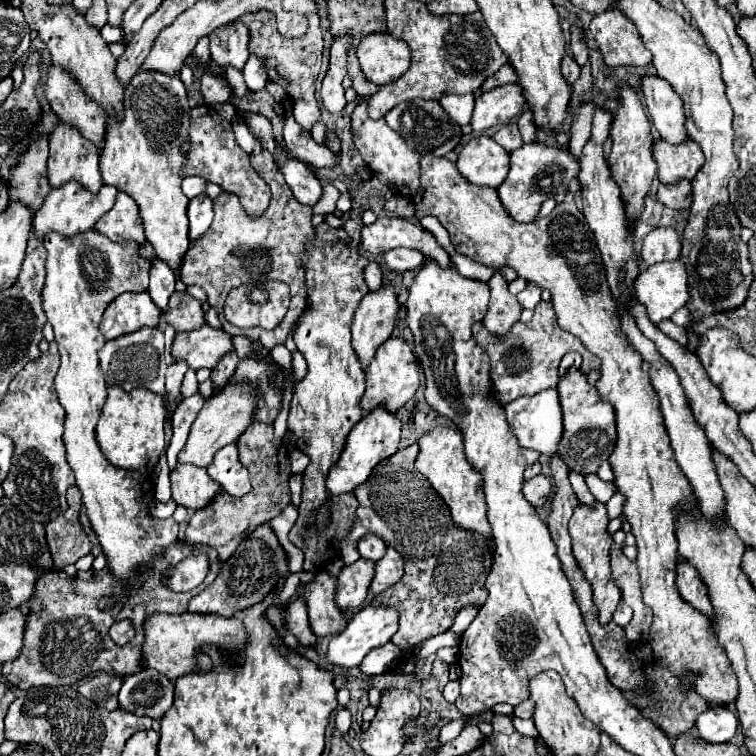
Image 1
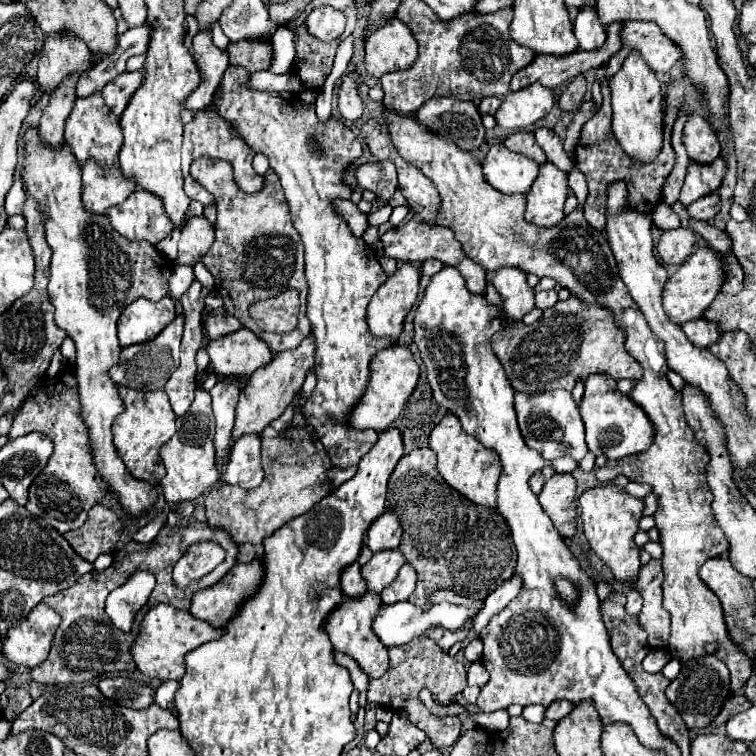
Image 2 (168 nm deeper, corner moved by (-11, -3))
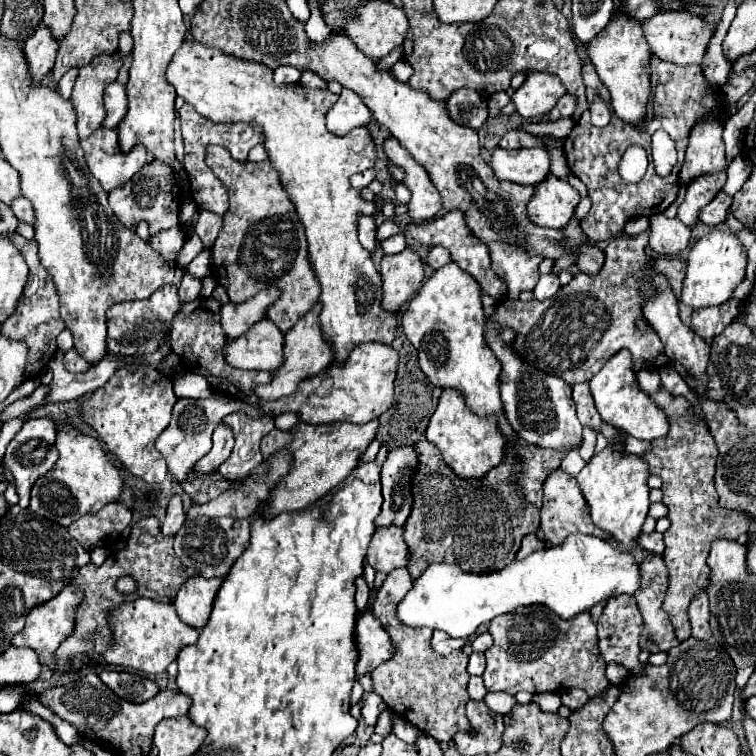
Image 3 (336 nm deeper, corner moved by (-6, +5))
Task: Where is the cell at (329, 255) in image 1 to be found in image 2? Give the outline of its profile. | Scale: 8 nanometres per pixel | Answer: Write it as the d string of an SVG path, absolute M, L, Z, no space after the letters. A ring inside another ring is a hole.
M229 67L223 75L223 85L221 85L221 95L213 107L217 113L231 121L239 135L247 141L249 147L253 147L257 153L263 153L269 157L271 169L279 175L285 197L289 201L291 209L291 219L295 229L299 231L303 245L305 245L305 277L309 285L309 295L307 295L307 319L311 321L311 333L315 337L315 375L317 375L317 385L311 393L311 397L301 405L301 413L307 419L309 425L315 427L319 441L327 449L327 455L331 463L339 469L347 469L351 465L357 465L361 455L365 455L371 445L377 441L377 431L365 429L359 431L355 427L349 427L347 417L351 415L353 407L359 403L363 397L365 387L369 385L369 375L371 375L371 359L377 355L377 351L393 345L389 339L379 339L373 337L367 329L365 323L365 311L375 295L375 291L385 283L385 273L377 261L377 253L371 245L367 245L363 239L355 239L351 235L351 229L347 223L331 211L331 201L333 199L349 199L351 189L343 185L343 173L355 163L357 157L361 157L361 141L353 135L353 131L341 121L331 117L327 123L321 123L315 115L315 109L307 109L301 105L299 95L295 93L257 93L245 87L247 83L247 69L243 67ZM309 139L315 139L317 151L309 151Z

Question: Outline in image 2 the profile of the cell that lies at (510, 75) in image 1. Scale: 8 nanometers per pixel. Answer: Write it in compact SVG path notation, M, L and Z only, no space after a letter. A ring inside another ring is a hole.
M611 23L607 41L599 51L575 51L573 55L561 59L555 59L551 55L537 55L527 67L523 67L513 75L511 91L519 91L533 83L541 83L543 87L549 89L559 89L563 83L571 81L577 73L585 73L591 67L605 65L609 57L621 47L619 29L621 23Z

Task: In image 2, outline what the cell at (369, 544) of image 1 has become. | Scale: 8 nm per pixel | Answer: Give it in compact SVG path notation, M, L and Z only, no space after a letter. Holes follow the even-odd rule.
M381 515L367 531L367 545L371 551L397 549L397 545L401 543L401 533L403 529L395 515Z

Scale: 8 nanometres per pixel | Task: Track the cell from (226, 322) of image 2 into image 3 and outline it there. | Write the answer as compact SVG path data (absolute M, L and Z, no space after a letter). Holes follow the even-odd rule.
M266 287L256 297L246 303L226 303L222 307L222 329L230 339L238 339L244 335L254 323L266 317L270 305L274 305L280 297L278 287Z

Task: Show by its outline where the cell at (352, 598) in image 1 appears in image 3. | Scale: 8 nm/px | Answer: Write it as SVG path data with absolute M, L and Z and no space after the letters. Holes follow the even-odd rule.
M402 527L376 529L366 555L366 563L374 567L374 571L390 573L398 567L406 567L408 557L410 557L410 551L406 547Z

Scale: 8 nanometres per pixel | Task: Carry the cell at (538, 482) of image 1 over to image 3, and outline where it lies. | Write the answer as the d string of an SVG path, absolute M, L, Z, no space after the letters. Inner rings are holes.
M562 469L552 471L546 479L546 483L544 483L544 505L542 505L540 517L542 517L540 529L544 533L544 539L550 545L560 545L570 533L590 533L590 535L596 535L596 537L602 537L602 539L612 539L612 535L606 535L606 531L598 529L592 523L590 509L586 507L586 499L582 495L582 489L578 487L576 477L568 475Z

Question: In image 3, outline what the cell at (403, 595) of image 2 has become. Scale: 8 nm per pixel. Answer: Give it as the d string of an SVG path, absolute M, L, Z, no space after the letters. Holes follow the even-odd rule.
M396 569L388 573L386 581L378 589L376 601L372 603L372 613L380 619L396 645L394 657L372 673L374 691L400 719L408 719L426 735L434 737L440 743L448 743L459 731L474 732L470 721L466 719L466 703L470 701L466 691L470 673L466 671L466 665L470 655L464 651L454 651L448 657L442 657L430 645L432 629L412 629L402 625L396 615L396 605L410 589L412 577L408 569Z

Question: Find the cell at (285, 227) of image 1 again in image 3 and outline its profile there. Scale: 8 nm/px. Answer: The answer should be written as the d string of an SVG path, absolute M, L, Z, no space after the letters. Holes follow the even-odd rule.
M208 147L206 163L230 193L230 209L214 243L212 275L228 291L232 303L252 299L258 291L276 285L282 289L280 301L268 309L268 319L286 333L320 297L318 279L310 267L310 253L302 223L290 203L278 173L270 161L238 163L222 147Z

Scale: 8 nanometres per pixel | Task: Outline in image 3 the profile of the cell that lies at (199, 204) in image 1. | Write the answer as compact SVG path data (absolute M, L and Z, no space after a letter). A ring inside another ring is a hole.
M182 227L166 229L158 235L150 235L150 239L148 239L150 247L154 247L154 251L160 253L169 262L176 260L184 241L186 241L186 231Z

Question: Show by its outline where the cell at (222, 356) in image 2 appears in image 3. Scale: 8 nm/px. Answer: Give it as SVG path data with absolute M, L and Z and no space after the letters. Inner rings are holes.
M262 319L246 335L226 345L226 361L238 369L276 371L282 359L284 333L270 319Z

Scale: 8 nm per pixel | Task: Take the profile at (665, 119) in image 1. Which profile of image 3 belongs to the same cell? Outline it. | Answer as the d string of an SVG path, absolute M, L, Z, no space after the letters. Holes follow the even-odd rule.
M718 119L700 121L690 133L686 161L680 171L680 183L688 185L700 175L718 173L726 167L728 161L722 143L722 123L718 123Z

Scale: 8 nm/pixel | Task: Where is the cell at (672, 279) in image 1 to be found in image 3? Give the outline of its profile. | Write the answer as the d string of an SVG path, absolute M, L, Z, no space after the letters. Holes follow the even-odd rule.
M718 231L704 235L690 251L688 257L688 269L686 279L682 287L680 301L690 307L710 307L726 303L732 297L734 287L746 277L746 265L748 265L748 253L746 247L740 243L740 239L730 231Z

